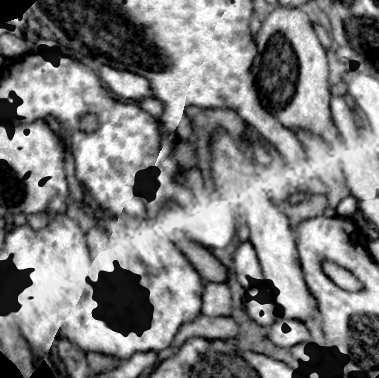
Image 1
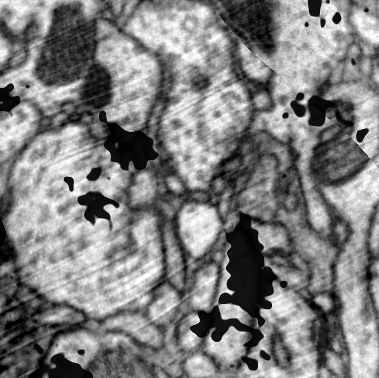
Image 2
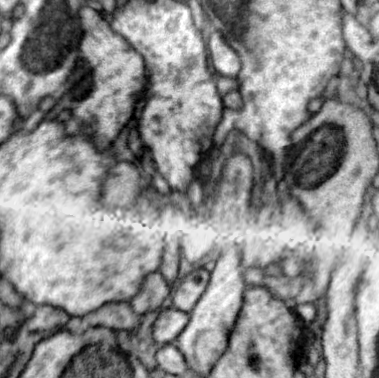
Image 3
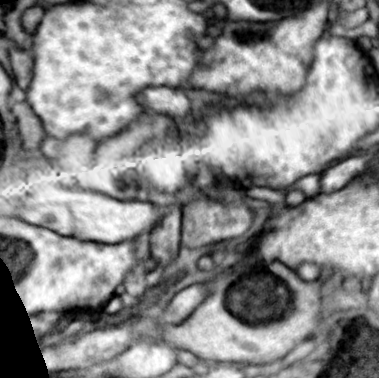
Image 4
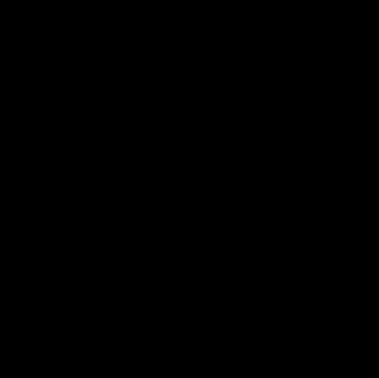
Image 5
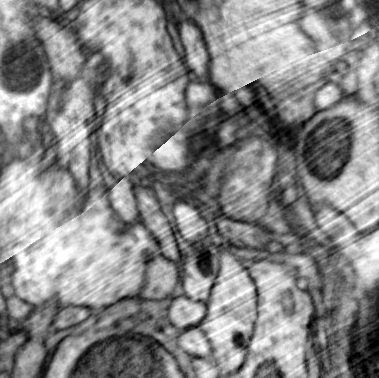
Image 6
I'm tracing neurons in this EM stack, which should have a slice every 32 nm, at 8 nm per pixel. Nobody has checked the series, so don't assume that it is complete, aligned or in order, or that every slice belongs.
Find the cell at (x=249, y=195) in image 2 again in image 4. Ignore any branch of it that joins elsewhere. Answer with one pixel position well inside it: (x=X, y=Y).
(x=203, y=223)

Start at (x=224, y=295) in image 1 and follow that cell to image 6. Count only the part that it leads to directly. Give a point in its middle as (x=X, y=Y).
(x=162, y=273)

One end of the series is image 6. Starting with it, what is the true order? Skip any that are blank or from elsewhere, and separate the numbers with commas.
6, 4, 3, 2, 1

